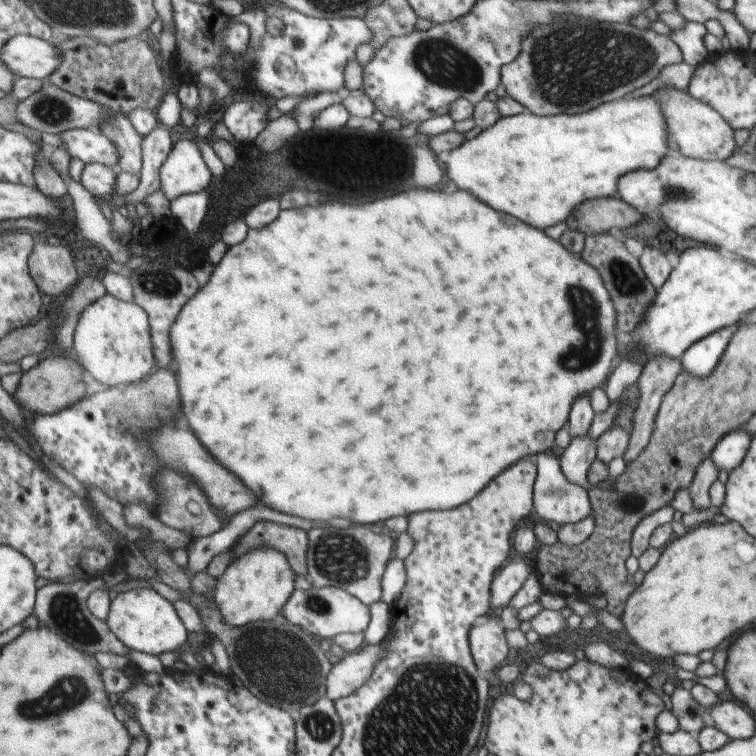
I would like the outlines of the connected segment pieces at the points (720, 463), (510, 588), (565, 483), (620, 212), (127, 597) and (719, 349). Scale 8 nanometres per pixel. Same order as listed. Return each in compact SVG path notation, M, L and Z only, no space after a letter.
M743 426L725 436L717 444L712 455L709 456L709 458L712 458L712 462L716 464L716 470L729 473L734 468L738 468L748 450L748 446L750 446L750 440L752 440L752 436L746 434Z
M521 557L510 561L508 567L497 576L493 584L493 604L491 615L497 613L510 604L510 600L514 598L518 590L523 586L532 569L524 562Z
M560 450L555 453L542 452L535 456L537 463L537 486L534 491L534 508L540 521L544 524L557 522L560 525L574 524L585 519L592 511L592 499L589 491L582 488L582 485L572 484L569 477L562 472Z
M614 198L586 200L574 208L566 220L567 226L585 236L607 233L610 228L631 228L642 222L645 216L631 204Z
M132 588L124 594L118 594L113 600L111 615L107 620L112 630L120 640L124 640L130 648L154 656L166 652L187 649L190 632L180 618L174 603L164 598L160 592L153 588Z
M735 327L721 328L689 347L681 358L683 370L698 378L706 378L708 374L712 374L732 338L734 329Z

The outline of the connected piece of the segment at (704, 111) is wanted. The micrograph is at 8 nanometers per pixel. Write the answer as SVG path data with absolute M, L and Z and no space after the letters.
M660 88L653 93L654 98L658 100L658 104L662 104L662 112L666 116L666 124L670 126L670 132L674 132L674 144L670 146L670 152L680 154L685 157L695 158L707 161L725 161L733 155L736 150L736 140L734 136L734 128L728 124L724 117L711 106L708 102L698 100L693 94L678 88Z

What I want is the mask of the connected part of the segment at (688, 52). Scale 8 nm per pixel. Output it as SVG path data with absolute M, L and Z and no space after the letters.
M687 21L684 28L672 30L670 40L678 44L682 49L682 59L690 66L699 66L708 58L709 54L706 49L706 38L709 36L705 23Z

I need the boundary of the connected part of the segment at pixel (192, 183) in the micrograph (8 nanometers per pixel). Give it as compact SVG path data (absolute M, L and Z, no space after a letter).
M182 139L175 144L162 168L162 192L170 202L180 196L198 194L212 182L212 169L205 160L204 141Z

